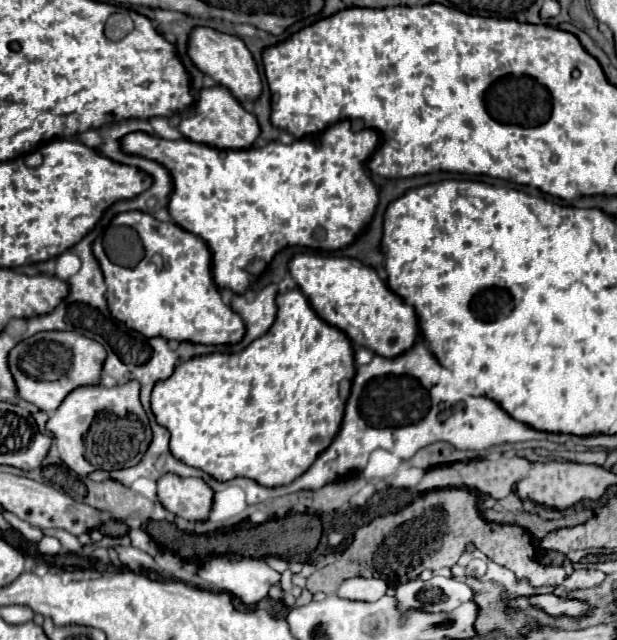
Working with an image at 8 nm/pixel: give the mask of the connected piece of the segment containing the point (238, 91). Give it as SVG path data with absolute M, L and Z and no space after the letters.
M194 28L190 34L188 54L192 62L210 78L214 78L220 86L228 88L240 102L256 102L262 94L262 78L256 66L254 56L246 48L246 44L232 34L222 34L212 28Z

